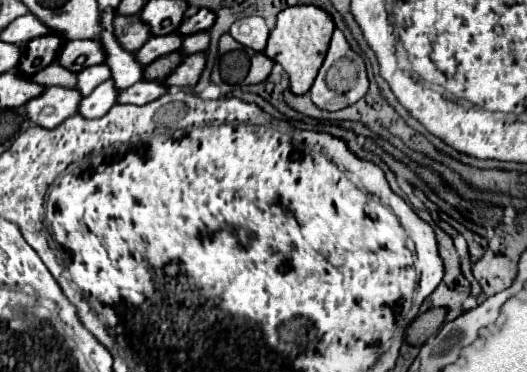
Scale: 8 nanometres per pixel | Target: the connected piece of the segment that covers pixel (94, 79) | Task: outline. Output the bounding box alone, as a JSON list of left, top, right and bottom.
[76,64,110,96]

